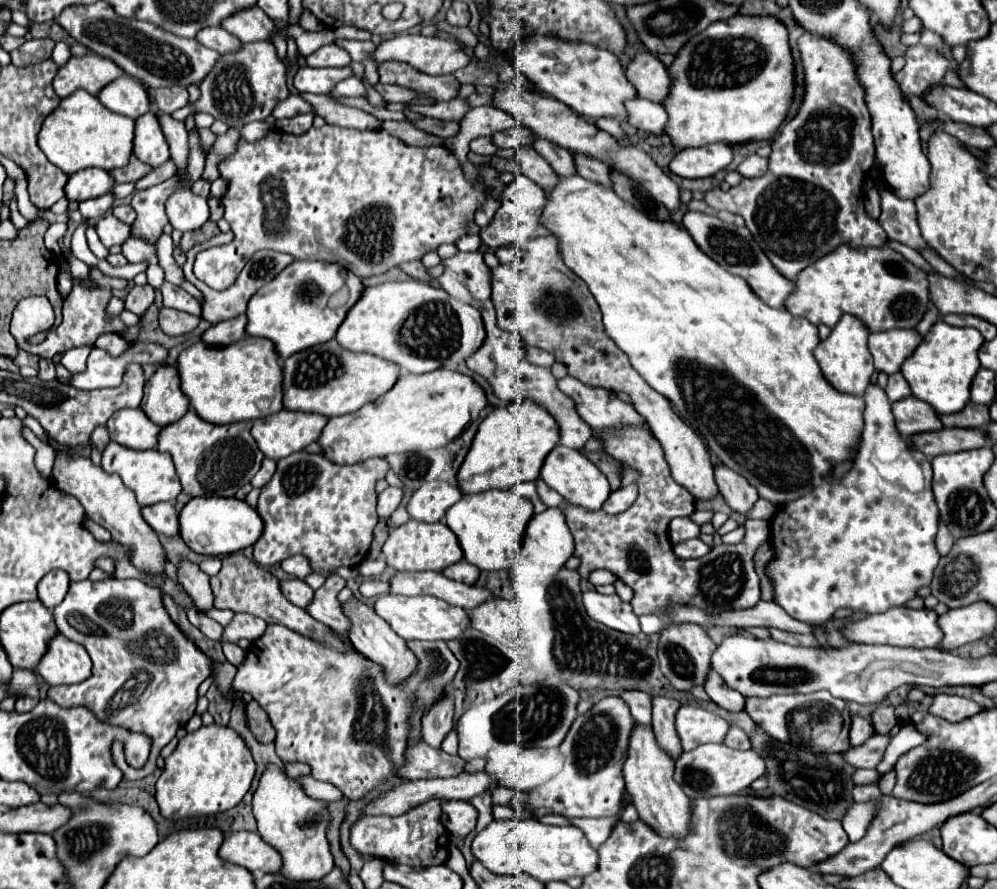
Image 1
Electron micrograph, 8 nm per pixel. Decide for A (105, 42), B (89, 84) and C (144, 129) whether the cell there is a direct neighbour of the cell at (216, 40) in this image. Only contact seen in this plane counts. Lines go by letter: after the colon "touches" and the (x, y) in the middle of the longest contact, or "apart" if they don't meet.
A: touches (208, 46)
B: apart
C: apart

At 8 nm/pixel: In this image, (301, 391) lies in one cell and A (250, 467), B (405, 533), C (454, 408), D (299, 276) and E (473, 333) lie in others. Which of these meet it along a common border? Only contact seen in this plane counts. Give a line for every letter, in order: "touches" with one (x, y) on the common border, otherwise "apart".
A: apart
B: apart
C: touches (365, 403)
D: touches (308, 348)
E: touches (366, 352)

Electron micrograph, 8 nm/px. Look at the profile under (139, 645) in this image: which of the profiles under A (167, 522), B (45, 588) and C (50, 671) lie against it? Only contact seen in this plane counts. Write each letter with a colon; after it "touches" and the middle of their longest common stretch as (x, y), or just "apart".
A: apart
B: touches (64, 596)
C: touches (87, 654)

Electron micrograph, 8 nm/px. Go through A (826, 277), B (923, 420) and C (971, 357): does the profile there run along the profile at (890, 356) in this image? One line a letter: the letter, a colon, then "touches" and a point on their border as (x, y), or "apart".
A: touches (893, 328)
B: apart
C: touches (911, 353)

